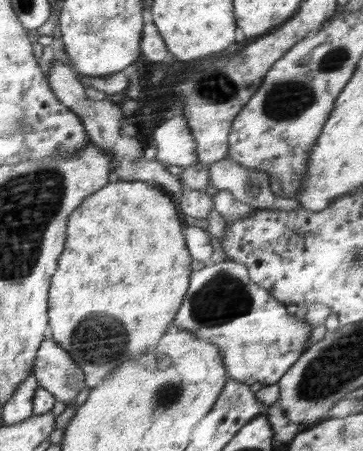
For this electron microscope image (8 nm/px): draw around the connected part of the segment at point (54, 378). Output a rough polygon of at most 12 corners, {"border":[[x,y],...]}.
{"border":[[55,338],[36,361],[41,387],[68,404],[87,387],[85,370]]}

